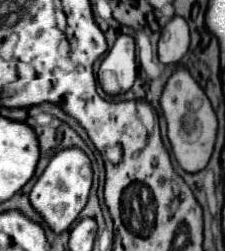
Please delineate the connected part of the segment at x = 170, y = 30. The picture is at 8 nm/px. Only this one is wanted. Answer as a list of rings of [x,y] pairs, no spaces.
[[[173,16],[173,20],[161,30],[159,40],[159,60],[163,64],[179,62],[189,50],[189,26],[183,16]]]

